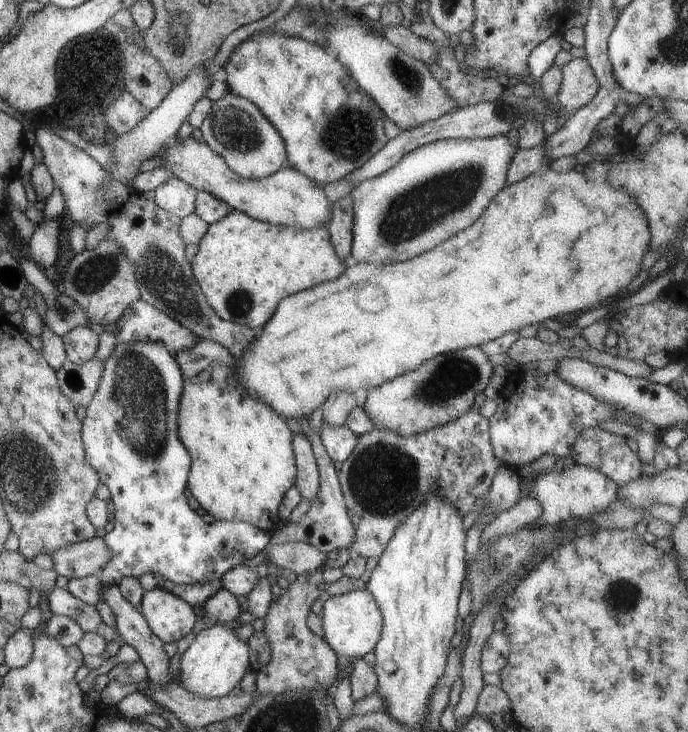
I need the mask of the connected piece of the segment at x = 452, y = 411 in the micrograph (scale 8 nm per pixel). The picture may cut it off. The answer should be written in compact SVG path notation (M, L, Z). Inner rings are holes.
M478 347L464 348L434 356L420 368L406 372L368 390L364 412L375 427L396 432L400 436L414 436L460 418L477 404L488 386L495 365Z

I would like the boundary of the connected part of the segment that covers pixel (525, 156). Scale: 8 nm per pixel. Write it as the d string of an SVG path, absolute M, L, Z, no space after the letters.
M536 146L536 148L519 149L512 164L508 168L508 178L506 178L506 186L514 184L519 180L524 180L527 176L540 172L550 165L552 161L546 156L546 146Z

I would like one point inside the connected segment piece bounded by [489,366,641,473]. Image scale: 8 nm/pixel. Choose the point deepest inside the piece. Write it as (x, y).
(537, 414)

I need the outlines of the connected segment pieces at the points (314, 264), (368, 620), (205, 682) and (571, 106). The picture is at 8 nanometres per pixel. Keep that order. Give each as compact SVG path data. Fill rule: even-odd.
M232 210L222 220L209 225L191 266L206 300L222 320L261 329L266 324L266 318L276 312L281 300L295 292L342 276L350 262L336 256L326 223L316 224L316 228L308 229L280 226Z
M365 586L360 590L330 597L322 610L322 626L324 640L338 655L350 658L363 657L373 652L382 634L382 613L372 592Z
M214 624L200 631L180 658L180 688L192 692L192 696L220 698L239 685L251 666L254 654L250 644L242 640L232 628Z
M573 58L562 67L562 72L562 84L554 99L568 114L573 114L596 96L600 84L587 58Z

